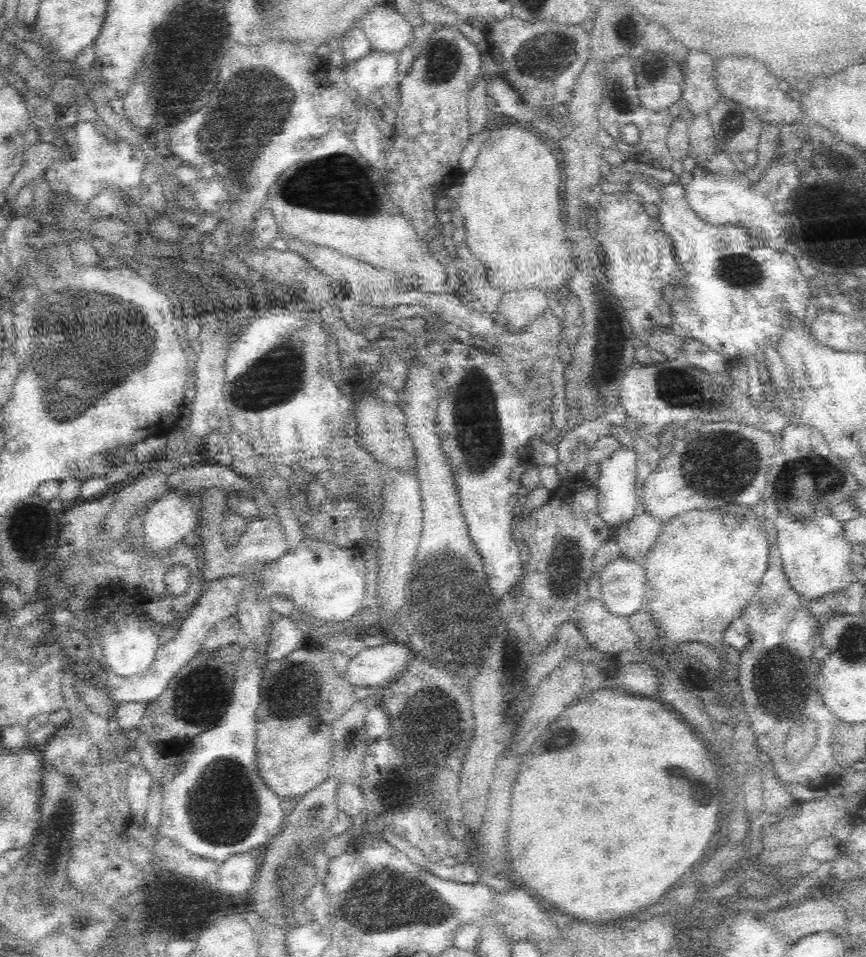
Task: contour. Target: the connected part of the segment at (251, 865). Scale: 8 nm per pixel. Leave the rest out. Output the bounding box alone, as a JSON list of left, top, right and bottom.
[218,853,256,896]

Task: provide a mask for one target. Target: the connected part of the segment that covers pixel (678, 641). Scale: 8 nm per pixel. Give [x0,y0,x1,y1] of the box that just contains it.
[641,503,768,649]

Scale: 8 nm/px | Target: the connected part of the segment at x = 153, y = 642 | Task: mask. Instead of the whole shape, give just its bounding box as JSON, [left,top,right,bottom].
[94,614,164,677]

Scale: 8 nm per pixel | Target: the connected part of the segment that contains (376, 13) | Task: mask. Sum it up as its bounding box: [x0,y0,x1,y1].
[359,1,413,55]

